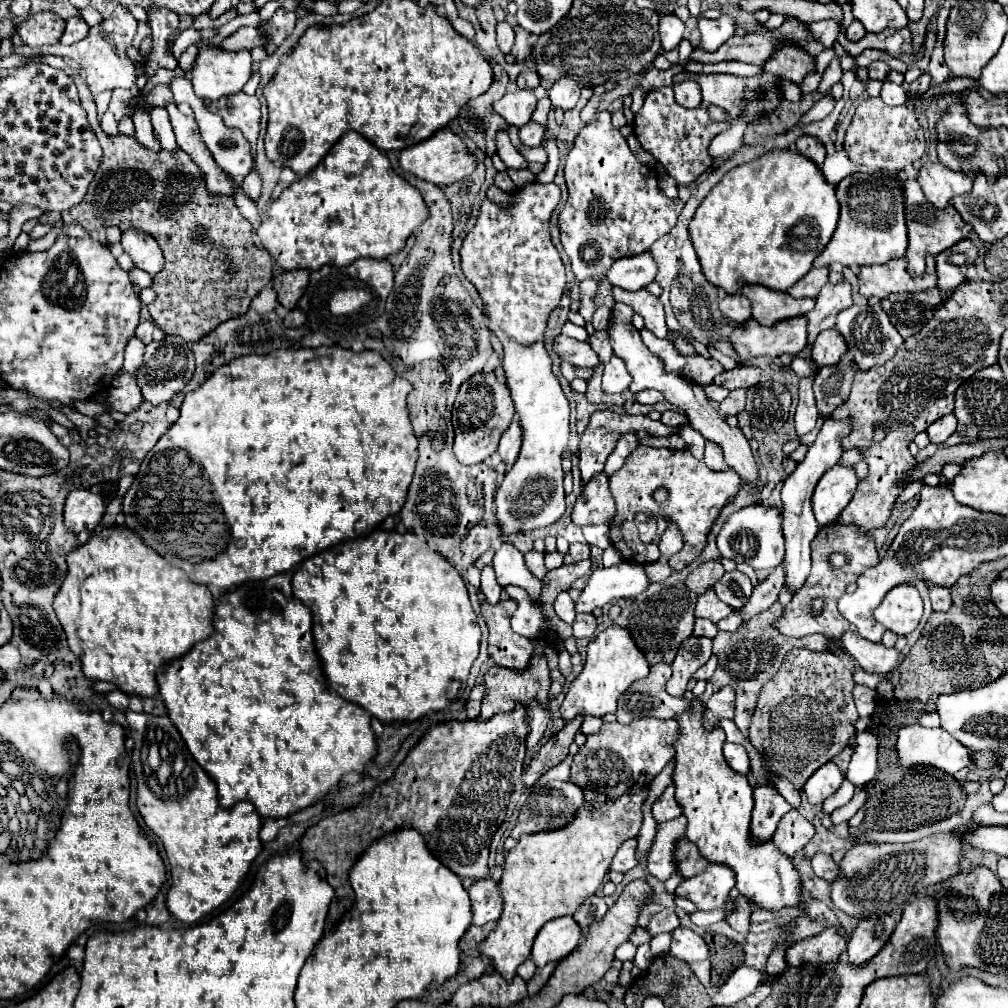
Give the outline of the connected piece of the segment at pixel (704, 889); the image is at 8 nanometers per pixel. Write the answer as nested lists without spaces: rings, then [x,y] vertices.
[[[710,864],[702,874],[684,880],[676,888],[676,896],[688,898],[696,904],[698,910],[714,910],[726,902],[734,886],[736,876],[732,876],[732,868],[724,868],[722,864]]]

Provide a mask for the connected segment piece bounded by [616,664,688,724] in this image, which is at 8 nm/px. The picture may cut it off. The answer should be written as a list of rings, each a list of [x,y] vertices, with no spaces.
[[[654,664],[644,680],[638,680],[624,692],[624,696],[620,696],[616,720],[620,724],[630,724],[632,720],[646,716],[664,720],[682,714],[688,708],[688,702],[682,698],[672,698],[666,692],[666,682],[670,676],[672,670],[668,664]]]

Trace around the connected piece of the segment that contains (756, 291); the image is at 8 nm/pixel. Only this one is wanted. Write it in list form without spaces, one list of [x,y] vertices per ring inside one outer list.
[[[744,284],[740,292],[752,304],[752,318],[766,326],[784,318],[802,316],[814,308],[812,298],[792,298],[788,292],[774,292],[758,284]]]

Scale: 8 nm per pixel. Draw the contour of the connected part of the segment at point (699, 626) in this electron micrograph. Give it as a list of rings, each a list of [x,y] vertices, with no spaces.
[[[696,618],[696,626],[694,626],[694,632],[696,636],[708,636],[708,638],[714,638],[718,634],[718,628],[714,622],[710,620],[702,620],[702,618]]]

